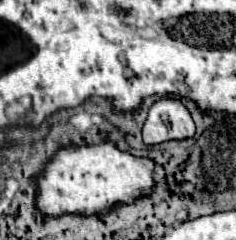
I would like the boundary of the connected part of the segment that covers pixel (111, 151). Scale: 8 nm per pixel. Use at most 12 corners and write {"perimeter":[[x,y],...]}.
{"perimeter":[[112,144],[64,148],[38,176],[48,216],[104,214],[152,186]]}

